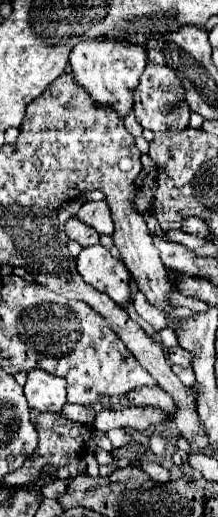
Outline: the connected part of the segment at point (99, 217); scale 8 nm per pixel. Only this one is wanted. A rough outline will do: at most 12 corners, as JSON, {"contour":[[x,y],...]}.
{"contour":[[106,200],[84,204],[76,218],[94,226],[98,234],[112,234]]}

